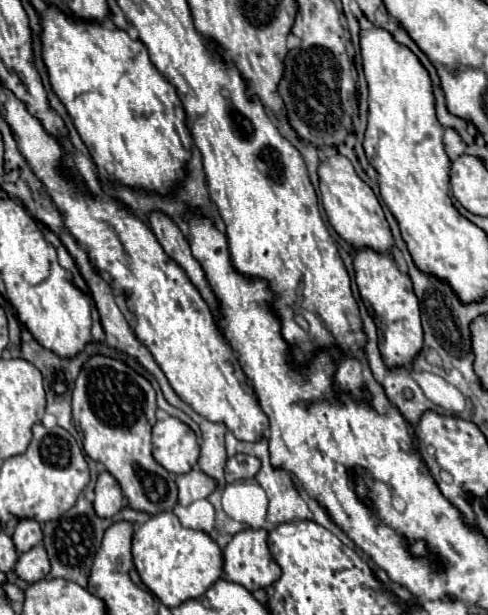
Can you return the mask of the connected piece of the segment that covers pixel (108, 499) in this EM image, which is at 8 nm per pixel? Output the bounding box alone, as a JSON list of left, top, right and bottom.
[93,471,123,519]

